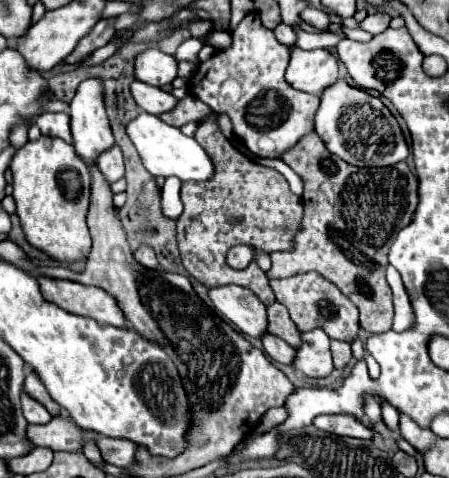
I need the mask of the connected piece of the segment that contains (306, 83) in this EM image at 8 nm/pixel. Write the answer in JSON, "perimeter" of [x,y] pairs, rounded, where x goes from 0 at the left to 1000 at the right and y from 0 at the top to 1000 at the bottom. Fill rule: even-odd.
{"perimeter":[[[659,94],[646,98],[646,132],[637,169],[677,195],[717,199],[717,190],[753,165],[748,119],[726,103],[677,107]]]}

